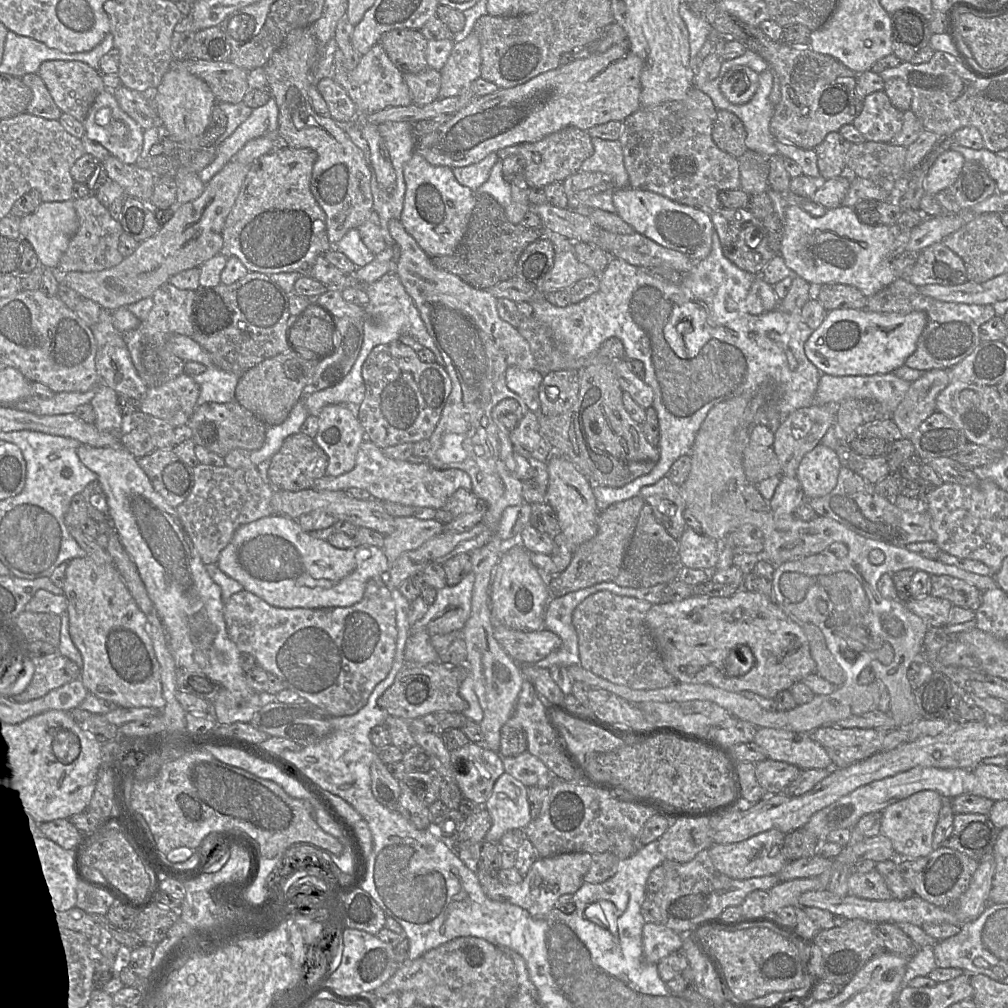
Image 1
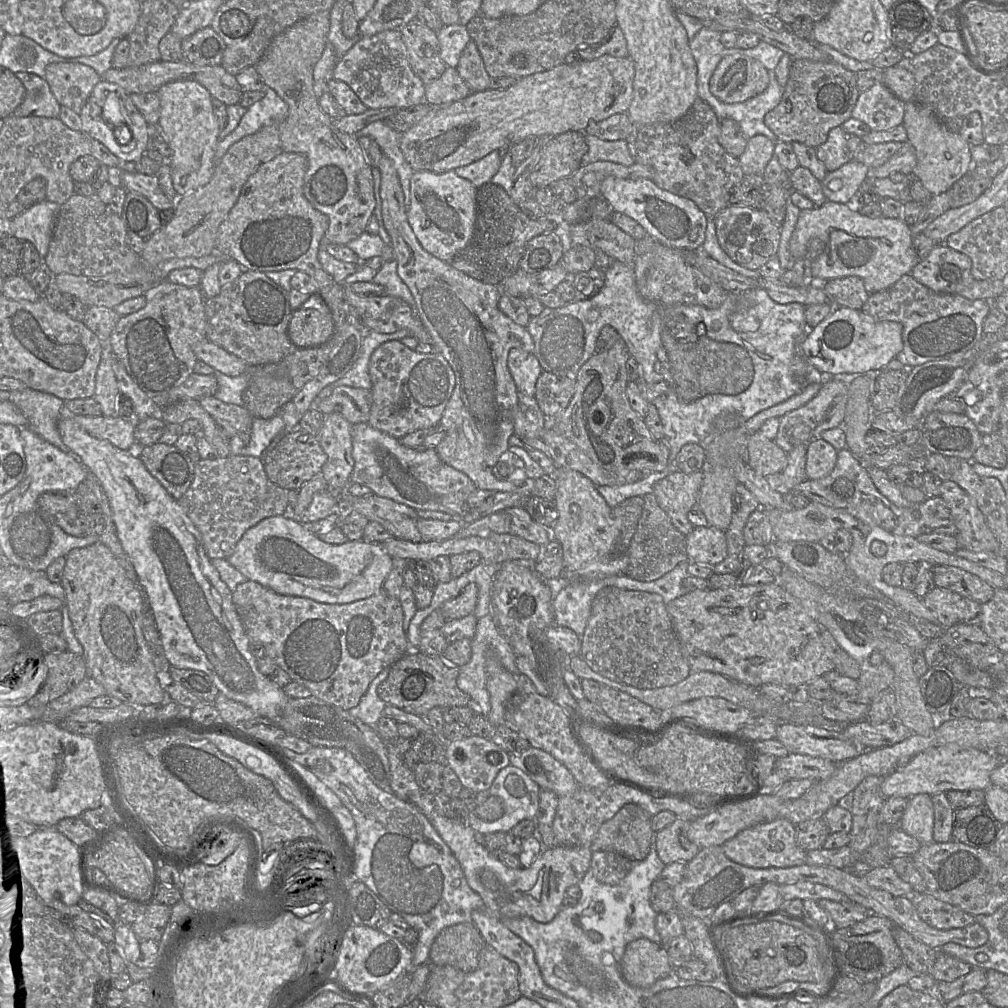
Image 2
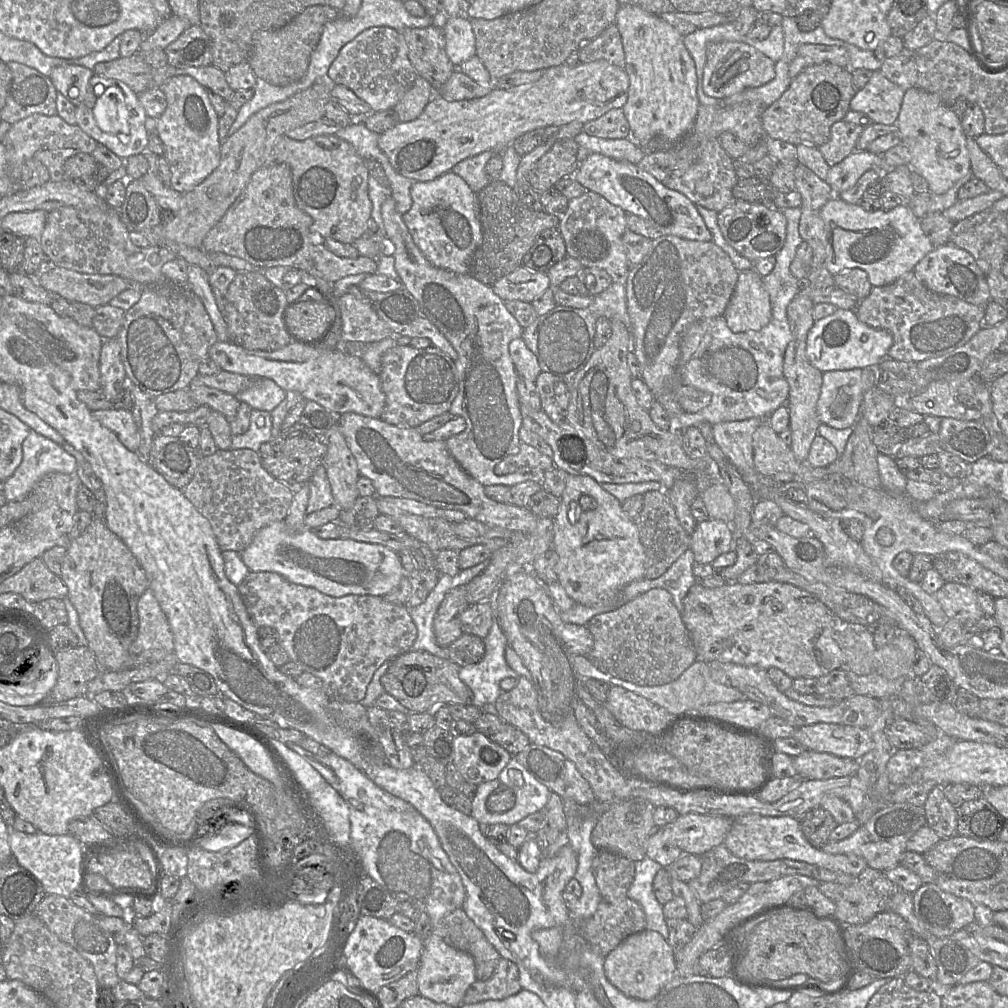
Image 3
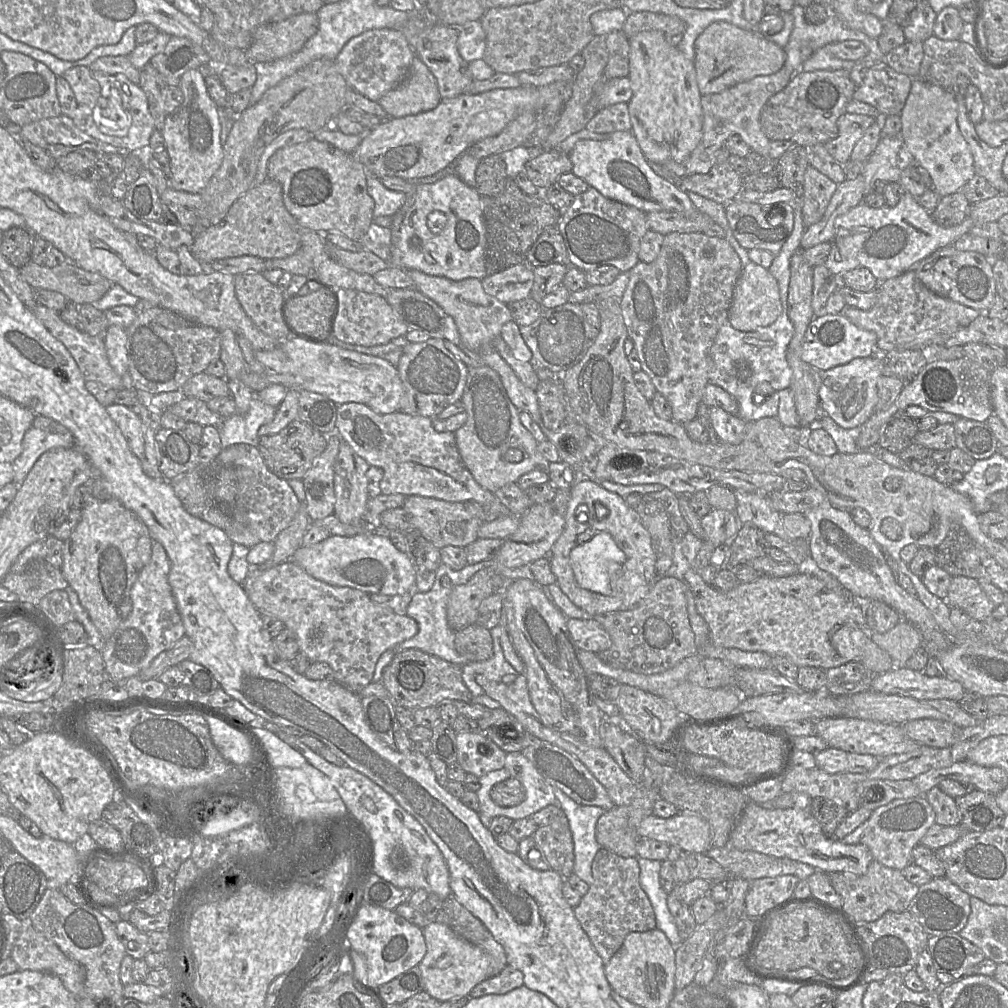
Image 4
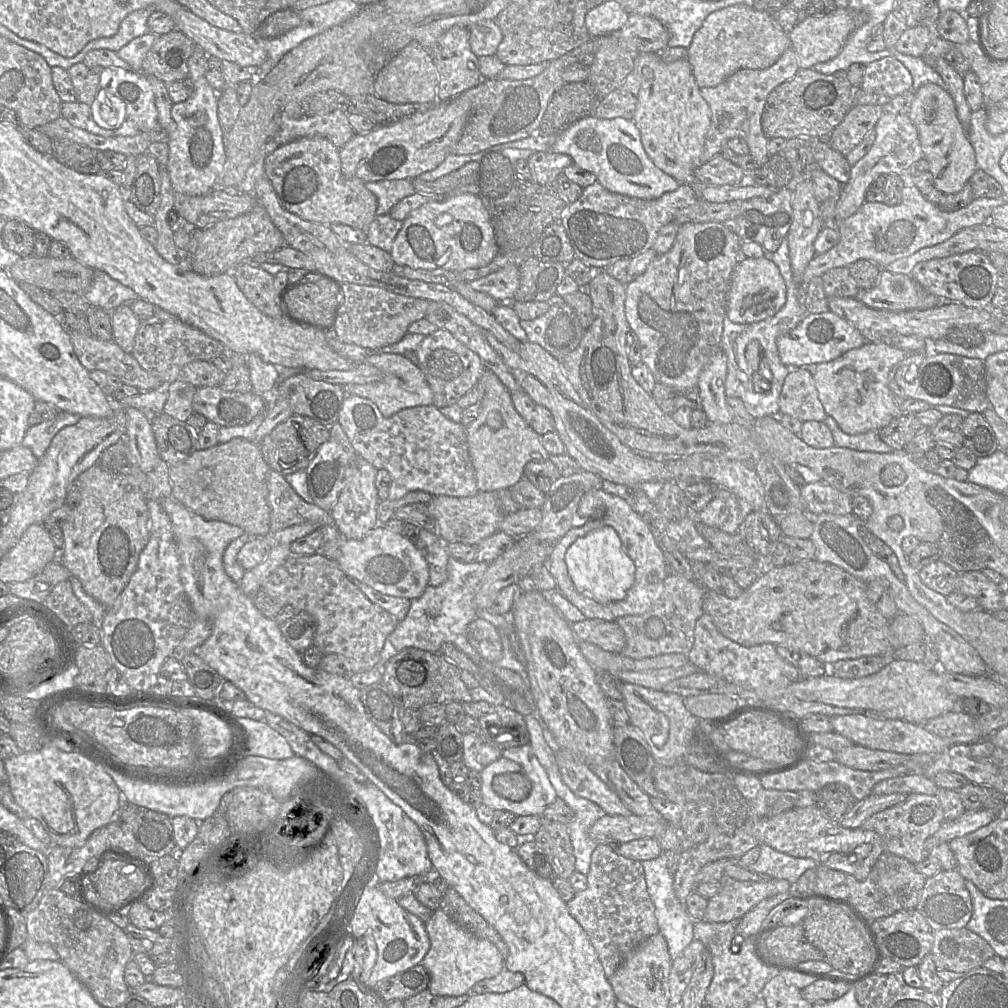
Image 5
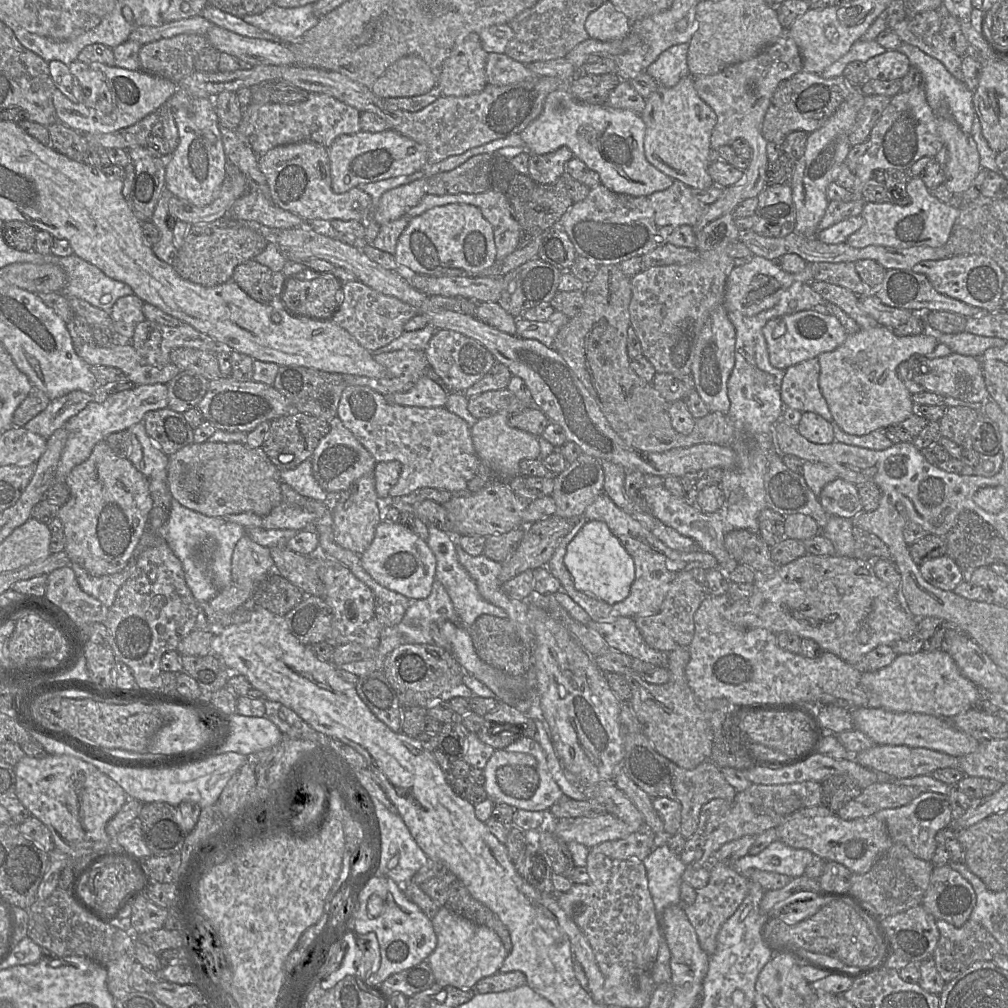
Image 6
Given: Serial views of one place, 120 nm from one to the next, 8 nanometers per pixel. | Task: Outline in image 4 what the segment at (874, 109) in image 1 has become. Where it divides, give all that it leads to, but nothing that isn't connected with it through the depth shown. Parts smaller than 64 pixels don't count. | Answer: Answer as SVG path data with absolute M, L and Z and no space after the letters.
M882 61L868 68L853 99L873 106L883 117L900 115L911 84L910 76L896 72Z

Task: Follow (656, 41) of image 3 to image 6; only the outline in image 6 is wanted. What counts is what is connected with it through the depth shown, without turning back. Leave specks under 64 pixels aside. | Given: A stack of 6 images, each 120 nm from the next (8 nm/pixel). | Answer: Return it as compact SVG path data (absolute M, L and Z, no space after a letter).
M693 76L683 77L670 88L659 86L646 98L645 108L640 116L646 126L644 153L648 162L662 173L691 188L707 189L714 185L708 167L716 159L710 139L717 116L699 97Z

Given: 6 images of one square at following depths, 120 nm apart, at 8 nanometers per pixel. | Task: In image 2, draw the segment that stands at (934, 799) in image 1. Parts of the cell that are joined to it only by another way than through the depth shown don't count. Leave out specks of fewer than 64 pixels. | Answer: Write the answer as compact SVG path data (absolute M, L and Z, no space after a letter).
M917 794L909 798L898 828L923 845L934 842L934 808L931 796Z

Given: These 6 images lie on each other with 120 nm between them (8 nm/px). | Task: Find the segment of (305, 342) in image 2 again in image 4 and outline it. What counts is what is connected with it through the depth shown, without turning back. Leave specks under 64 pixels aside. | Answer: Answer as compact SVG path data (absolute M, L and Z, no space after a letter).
M322 286L310 294L289 298L283 306L287 325L297 334L327 340L336 296L334 289Z

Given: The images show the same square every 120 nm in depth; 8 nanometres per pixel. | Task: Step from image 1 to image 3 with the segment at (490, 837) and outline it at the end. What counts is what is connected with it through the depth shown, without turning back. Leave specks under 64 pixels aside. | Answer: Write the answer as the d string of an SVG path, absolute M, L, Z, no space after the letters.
M512 757L500 772L500 784L509 787L515 794L515 805L511 812L499 814L487 813L483 809L483 816L472 816L479 824L517 824L526 816L540 811L548 802L551 791L537 781L517 760Z

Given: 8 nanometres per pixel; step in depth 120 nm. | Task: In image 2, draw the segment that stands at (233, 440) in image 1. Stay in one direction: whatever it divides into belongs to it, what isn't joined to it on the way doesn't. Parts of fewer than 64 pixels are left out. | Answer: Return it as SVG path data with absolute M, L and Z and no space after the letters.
M213 395L202 397L198 402L223 429L227 438L251 433L254 417L244 406L222 402Z

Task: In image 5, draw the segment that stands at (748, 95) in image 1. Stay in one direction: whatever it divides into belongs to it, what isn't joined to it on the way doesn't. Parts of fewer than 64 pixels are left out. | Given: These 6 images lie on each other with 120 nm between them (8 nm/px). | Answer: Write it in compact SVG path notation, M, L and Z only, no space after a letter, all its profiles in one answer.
M745 4L732 5L709 14L695 33L688 48L687 61L691 65L699 88L715 87L741 69L766 69L772 66L780 56L791 47L786 34L772 19L766 10L756 10Z

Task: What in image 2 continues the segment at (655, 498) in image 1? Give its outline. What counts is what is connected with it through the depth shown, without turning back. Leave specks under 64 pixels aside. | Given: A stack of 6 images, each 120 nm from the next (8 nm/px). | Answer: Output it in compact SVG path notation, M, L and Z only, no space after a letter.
M702 470L692 473L672 471L652 488L659 506L685 536L694 528L688 519L688 512L697 503L703 476Z

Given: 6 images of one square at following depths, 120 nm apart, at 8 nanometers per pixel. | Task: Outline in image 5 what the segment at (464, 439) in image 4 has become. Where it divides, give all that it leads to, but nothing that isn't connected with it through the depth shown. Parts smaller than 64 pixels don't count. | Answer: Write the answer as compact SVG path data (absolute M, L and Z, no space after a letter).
M486 369L478 383L484 389L484 396L480 402L480 412L473 422L466 425L468 450L475 470L477 487L479 492L509 489L524 477L524 467L527 463L543 463L549 459L550 454L542 445L541 436L516 411L511 399L511 393L497 375Z

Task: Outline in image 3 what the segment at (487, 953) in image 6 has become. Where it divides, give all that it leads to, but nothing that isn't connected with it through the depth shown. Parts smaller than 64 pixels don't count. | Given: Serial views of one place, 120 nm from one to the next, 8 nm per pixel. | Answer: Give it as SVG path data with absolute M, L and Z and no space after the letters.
M432 933L423 941L423 951L417 968L419 995L436 1003L460 1007L467 989L477 980L473 957L449 946L439 936Z

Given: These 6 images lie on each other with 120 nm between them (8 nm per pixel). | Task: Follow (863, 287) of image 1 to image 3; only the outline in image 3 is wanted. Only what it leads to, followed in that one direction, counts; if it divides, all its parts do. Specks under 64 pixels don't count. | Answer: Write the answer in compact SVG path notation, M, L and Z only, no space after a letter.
M834 196L821 208L820 216L827 234L826 267L833 276L846 270L861 269L867 273L872 287L886 286L913 271L916 264L935 249L923 232L921 220L913 214L906 202L890 211L879 209L869 212L860 204L849 204Z

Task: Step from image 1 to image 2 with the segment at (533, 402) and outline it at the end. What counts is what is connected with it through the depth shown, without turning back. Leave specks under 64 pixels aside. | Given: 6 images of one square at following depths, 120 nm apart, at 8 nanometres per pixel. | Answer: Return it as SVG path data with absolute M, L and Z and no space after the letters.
M512 348L508 354L508 368L517 390L535 397L536 382L543 372L537 357L520 348Z

